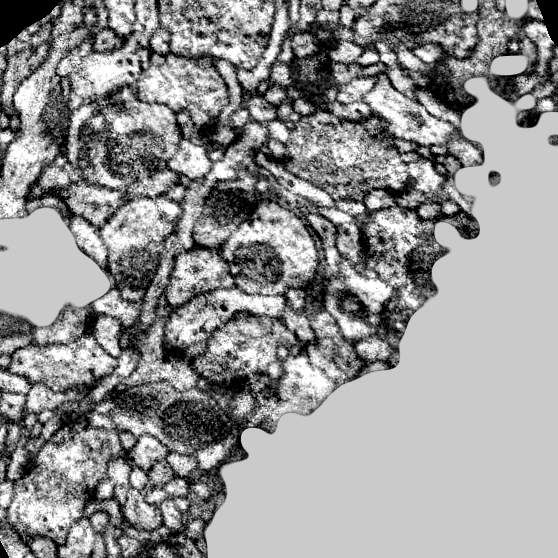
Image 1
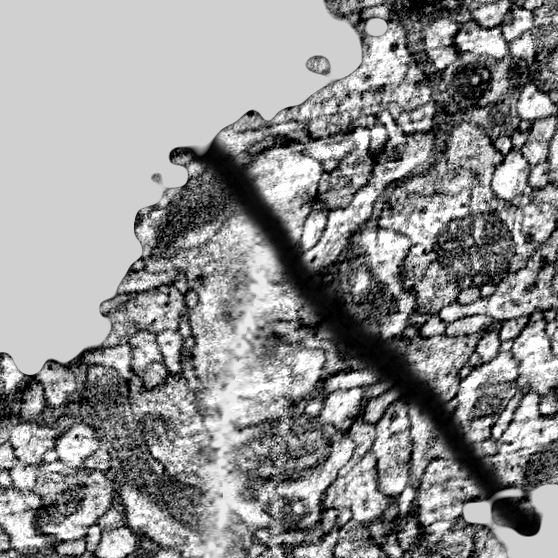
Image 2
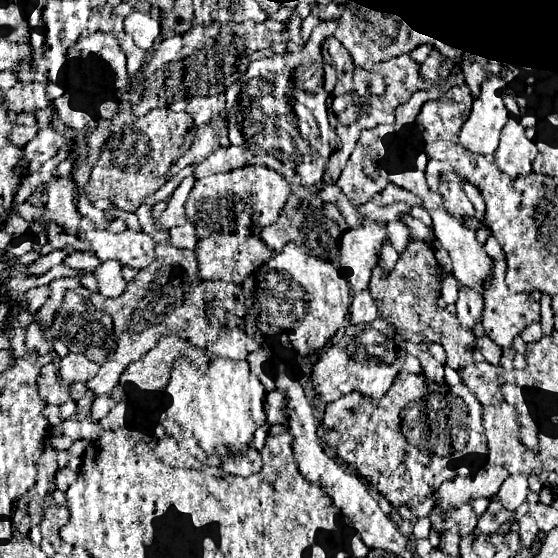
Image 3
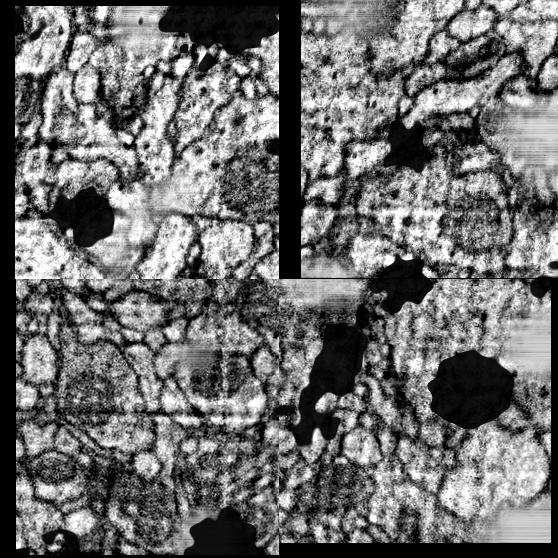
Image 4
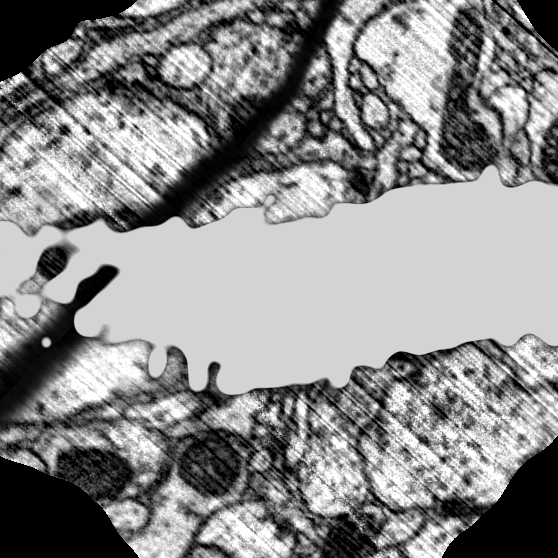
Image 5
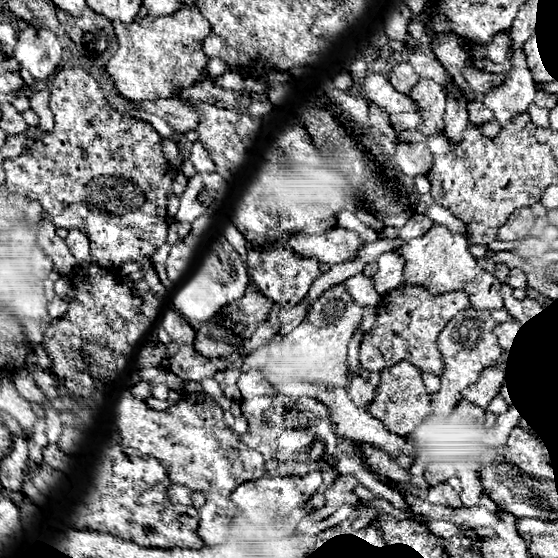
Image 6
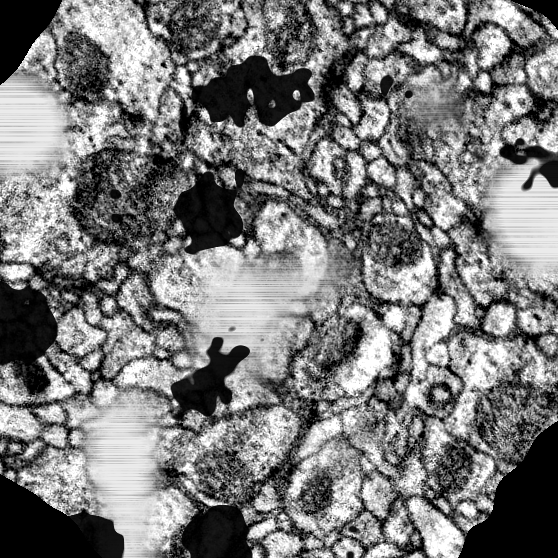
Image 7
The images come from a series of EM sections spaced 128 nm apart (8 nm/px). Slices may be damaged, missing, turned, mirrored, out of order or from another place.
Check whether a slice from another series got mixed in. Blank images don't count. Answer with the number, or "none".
5

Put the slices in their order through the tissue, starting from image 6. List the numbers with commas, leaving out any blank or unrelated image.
6, 1, 2, 3, 4, 7

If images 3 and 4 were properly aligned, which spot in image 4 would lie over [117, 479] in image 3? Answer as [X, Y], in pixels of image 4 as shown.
[425, 348]

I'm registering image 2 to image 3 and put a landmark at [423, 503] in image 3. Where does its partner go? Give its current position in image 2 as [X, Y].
[492, 165]

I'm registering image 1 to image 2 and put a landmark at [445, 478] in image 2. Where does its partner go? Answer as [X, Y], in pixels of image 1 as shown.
[253, 49]

